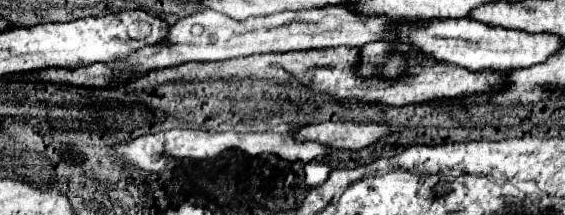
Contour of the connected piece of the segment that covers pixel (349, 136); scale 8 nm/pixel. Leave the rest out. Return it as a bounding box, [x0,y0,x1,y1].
[294,121,390,151]

